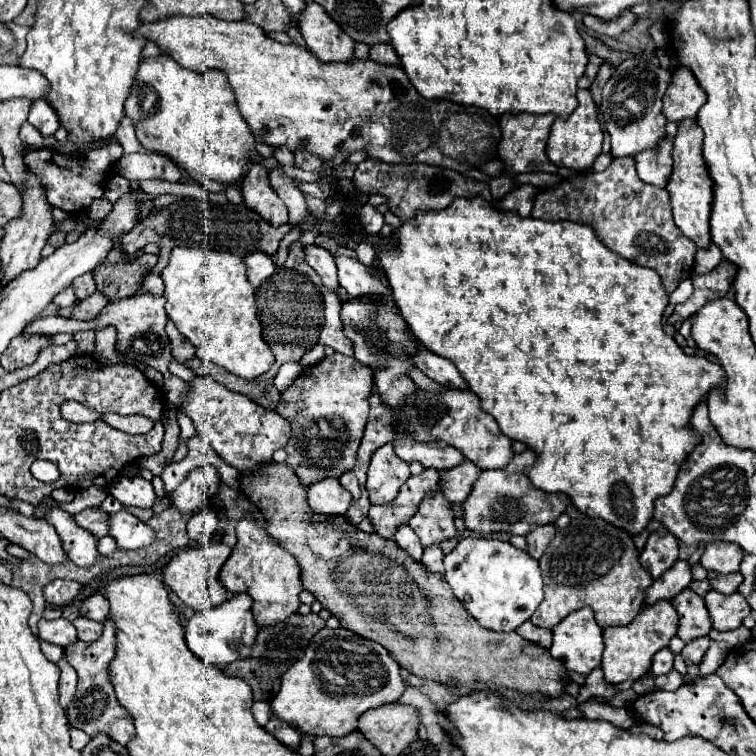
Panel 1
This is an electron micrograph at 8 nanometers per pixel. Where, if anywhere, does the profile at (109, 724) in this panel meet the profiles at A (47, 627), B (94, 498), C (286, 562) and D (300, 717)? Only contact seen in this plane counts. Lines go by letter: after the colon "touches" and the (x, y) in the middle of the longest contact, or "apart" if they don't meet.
A: touches (69, 643)
B: apart
C: apart
D: apart

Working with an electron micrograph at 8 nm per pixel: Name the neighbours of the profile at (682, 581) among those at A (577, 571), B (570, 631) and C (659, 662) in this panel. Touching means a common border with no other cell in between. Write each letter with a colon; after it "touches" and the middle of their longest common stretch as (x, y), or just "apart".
A: touches (645, 592)
B: apart
C: apart

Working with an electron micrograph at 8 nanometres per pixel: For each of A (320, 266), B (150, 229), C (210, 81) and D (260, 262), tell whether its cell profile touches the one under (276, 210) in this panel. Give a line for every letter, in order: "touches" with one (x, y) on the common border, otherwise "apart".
A: apart
B: touches (263, 218)
C: touches (254, 163)
D: apart

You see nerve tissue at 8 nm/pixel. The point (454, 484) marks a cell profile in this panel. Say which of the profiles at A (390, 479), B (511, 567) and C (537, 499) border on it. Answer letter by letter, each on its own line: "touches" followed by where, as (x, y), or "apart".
A: apart
B: apart
C: touches (472, 486)

